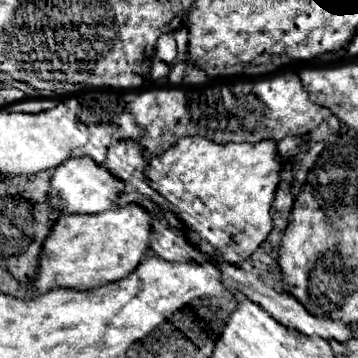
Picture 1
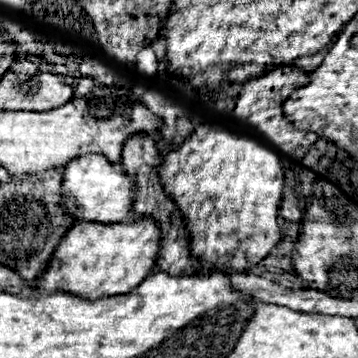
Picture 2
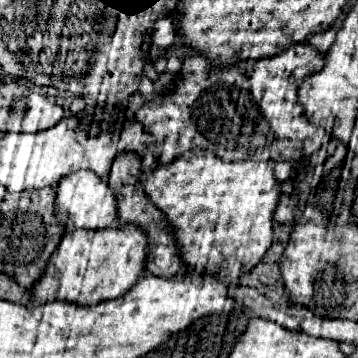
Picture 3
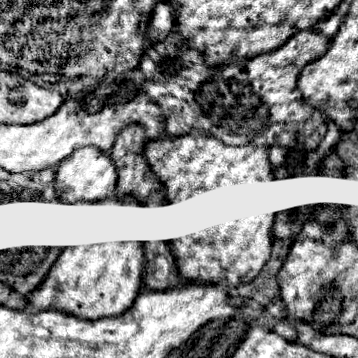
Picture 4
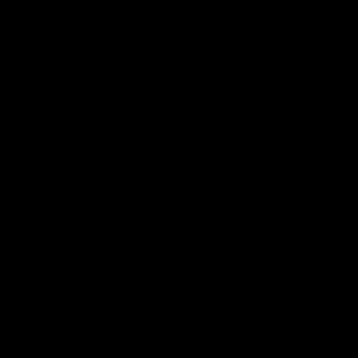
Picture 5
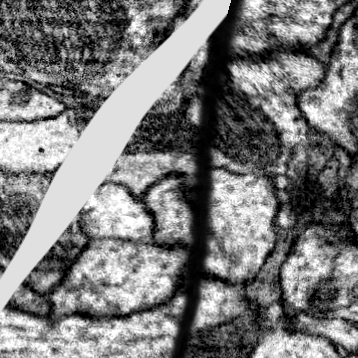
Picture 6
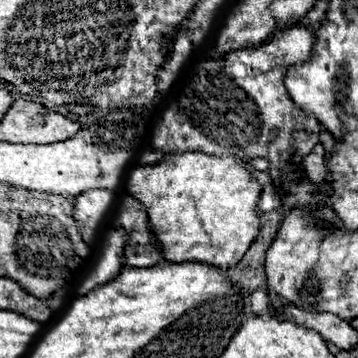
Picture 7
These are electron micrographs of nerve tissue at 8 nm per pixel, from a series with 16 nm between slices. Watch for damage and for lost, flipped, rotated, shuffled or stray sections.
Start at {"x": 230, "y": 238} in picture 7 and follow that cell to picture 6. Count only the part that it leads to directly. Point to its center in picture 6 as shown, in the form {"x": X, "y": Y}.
{"x": 219, "y": 217}

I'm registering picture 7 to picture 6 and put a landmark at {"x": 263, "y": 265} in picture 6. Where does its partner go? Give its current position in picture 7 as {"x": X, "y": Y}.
{"x": 248, "y": 251}

